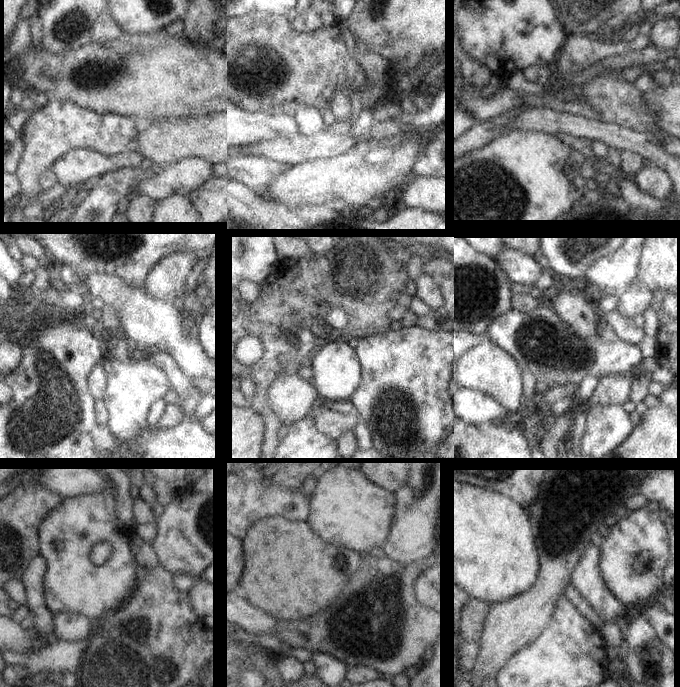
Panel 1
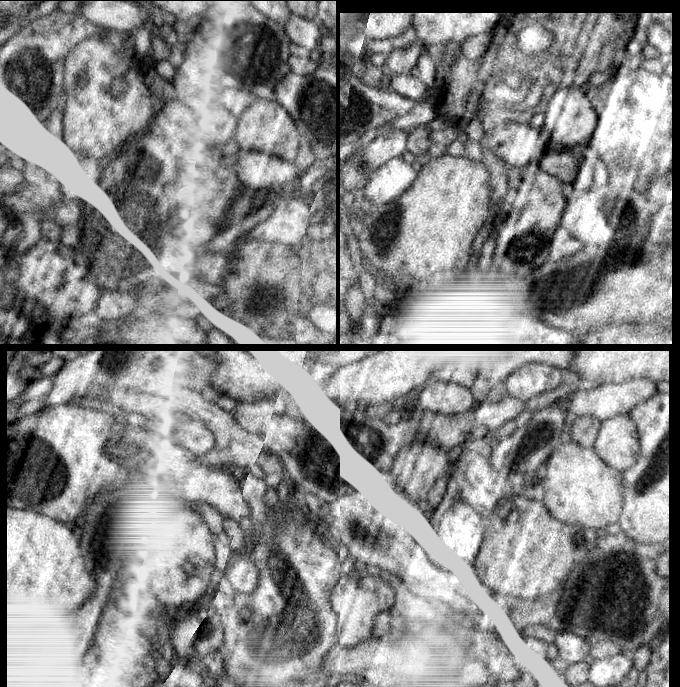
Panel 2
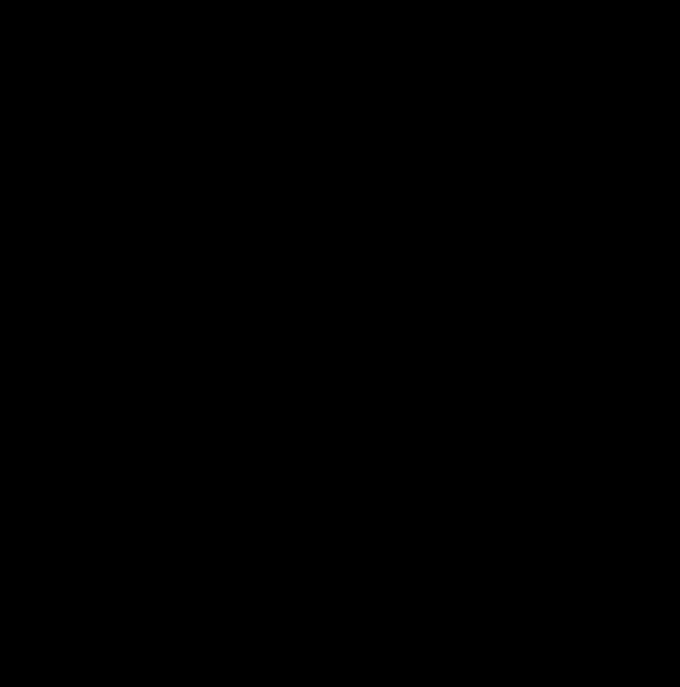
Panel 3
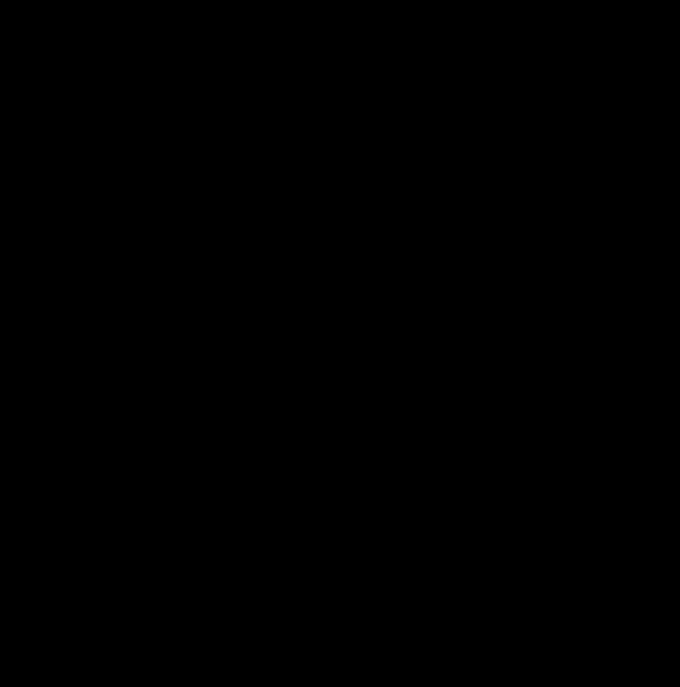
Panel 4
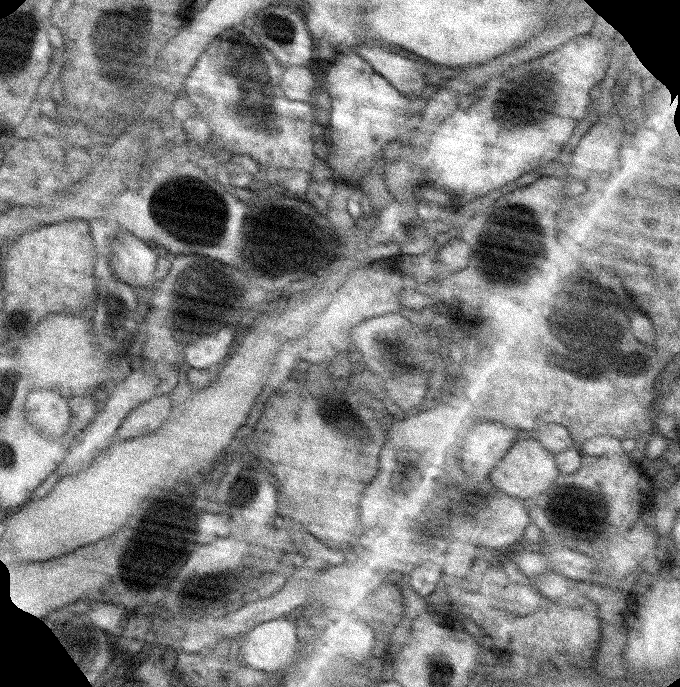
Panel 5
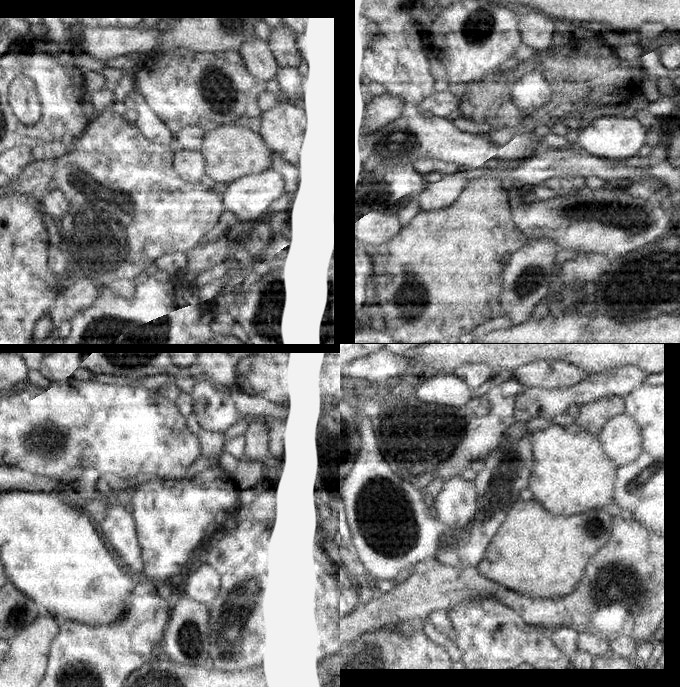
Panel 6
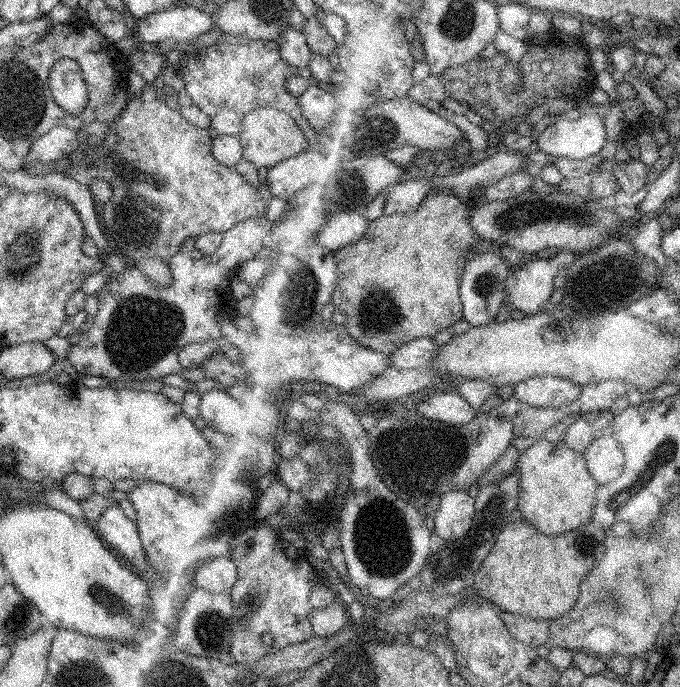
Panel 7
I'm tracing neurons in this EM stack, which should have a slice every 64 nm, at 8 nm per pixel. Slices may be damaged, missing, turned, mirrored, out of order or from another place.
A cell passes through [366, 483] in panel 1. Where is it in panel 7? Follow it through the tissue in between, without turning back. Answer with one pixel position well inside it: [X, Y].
[557, 494]

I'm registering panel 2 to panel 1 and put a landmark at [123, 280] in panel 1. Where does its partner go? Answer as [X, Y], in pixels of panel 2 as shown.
[348, 501]

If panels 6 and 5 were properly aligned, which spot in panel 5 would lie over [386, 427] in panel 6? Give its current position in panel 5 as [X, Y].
[236, 288]

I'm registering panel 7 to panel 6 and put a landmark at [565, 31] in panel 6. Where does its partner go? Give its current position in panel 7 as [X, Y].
[544, 19]

